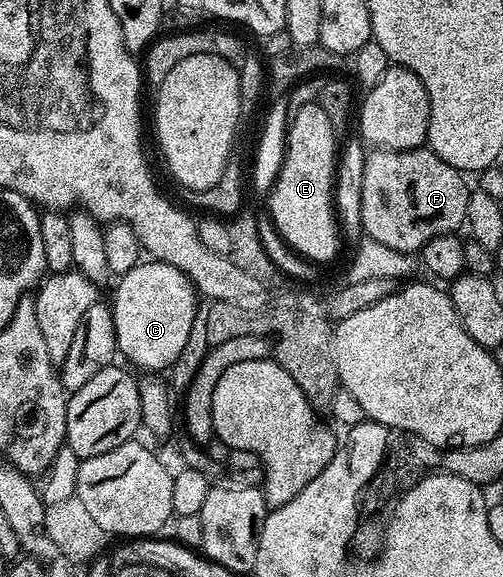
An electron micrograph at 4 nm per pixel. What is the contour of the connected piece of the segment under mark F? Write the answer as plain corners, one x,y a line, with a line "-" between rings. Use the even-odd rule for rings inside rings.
426,146
415,147
412,151
385,151
375,149
366,156
364,161
364,184
361,187
361,221
363,222
363,235
373,241
381,241
381,245
389,245
389,249
397,249
408,253
422,252
423,246
429,241
433,241
433,237
441,237
442,235
454,235
460,229
459,226
463,222
468,222
469,208
473,203
473,195
469,190
467,192
467,183
464,172
453,169
453,165
449,165
445,161
441,161
441,157
437,157

